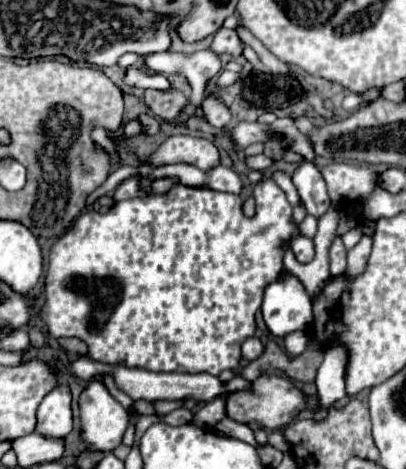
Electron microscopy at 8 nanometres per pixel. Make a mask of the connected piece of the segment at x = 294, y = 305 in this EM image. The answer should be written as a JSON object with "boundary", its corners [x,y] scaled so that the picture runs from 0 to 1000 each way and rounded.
{"boundary":[[[727,591],[672,599],[653,616],[648,684],[667,714],[702,719],[722,706],[761,706],[771,693],[771,646]]]}

